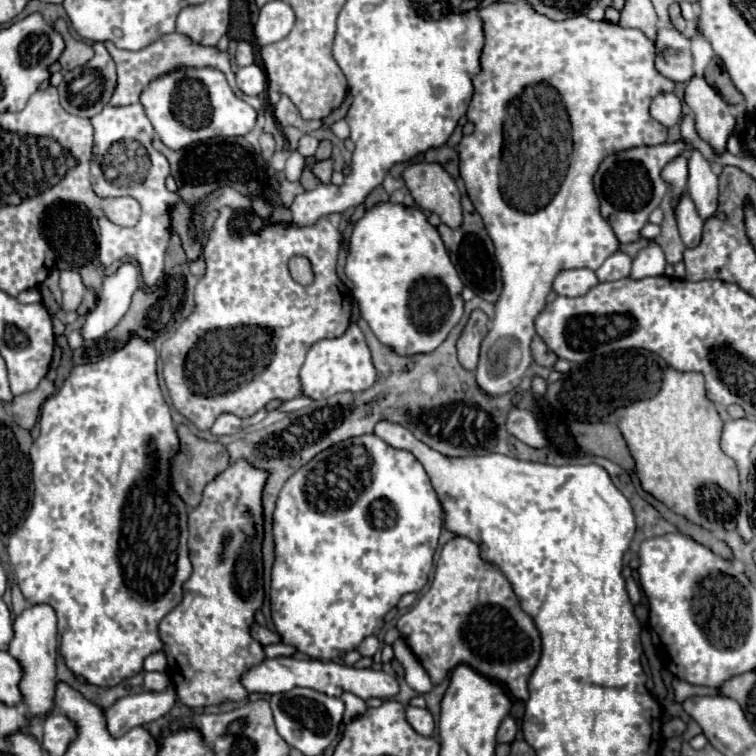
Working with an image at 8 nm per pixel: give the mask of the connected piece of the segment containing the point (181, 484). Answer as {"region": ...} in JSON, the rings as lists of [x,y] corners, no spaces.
{"region":[[[186,425],[178,427],[178,437],[180,437],[180,453],[176,455],[174,467],[172,467],[172,487],[184,499],[186,505],[196,507],[200,503],[206,483],[210,483],[218,473],[222,473],[230,465],[228,451],[222,443],[210,443],[210,441],[198,439],[194,433],[190,433]]]}

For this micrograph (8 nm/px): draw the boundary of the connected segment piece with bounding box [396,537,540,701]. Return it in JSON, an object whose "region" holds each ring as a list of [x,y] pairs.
{"region":[[[452,537],[442,547],[440,559],[436,563],[434,581],[428,593],[424,593],[424,597],[418,599],[416,605],[398,619],[396,627],[404,643],[412,649],[416,659],[428,671],[434,685],[440,685],[456,665],[464,663],[480,675],[500,681],[516,699],[528,699],[528,677],[532,675],[540,659],[540,633],[534,621],[520,609],[520,603],[504,573],[498,567],[482,561],[482,557],[478,555],[478,545],[470,539]]]}

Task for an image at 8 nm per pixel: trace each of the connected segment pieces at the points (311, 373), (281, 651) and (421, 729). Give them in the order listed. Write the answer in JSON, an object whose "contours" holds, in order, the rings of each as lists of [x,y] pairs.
{"contours":[[[[356,323],[348,327],[342,337],[324,339],[310,347],[300,369],[300,395],[310,399],[328,399],[344,391],[364,391],[376,381],[376,369],[370,359],[370,349]]],[[[286,643],[268,645],[264,651],[266,651],[266,657],[280,657],[280,655],[294,655],[296,653],[296,649],[292,645],[286,645]]],[[[406,707],[406,721],[412,725],[412,729],[424,737],[430,737],[434,731],[434,719],[430,715],[428,709],[420,709],[420,707]]]]}

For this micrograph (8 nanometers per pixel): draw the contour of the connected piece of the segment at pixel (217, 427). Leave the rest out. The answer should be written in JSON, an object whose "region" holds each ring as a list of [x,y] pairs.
{"region":[[[226,413],[226,415],[220,415],[220,417],[214,421],[210,433],[216,435],[216,437],[220,437],[220,435],[234,435],[234,433],[240,429],[240,425],[242,425],[242,419],[240,419],[240,417]]]}

